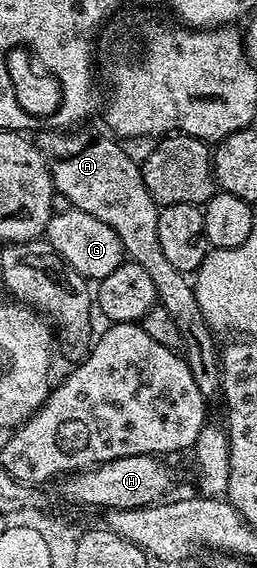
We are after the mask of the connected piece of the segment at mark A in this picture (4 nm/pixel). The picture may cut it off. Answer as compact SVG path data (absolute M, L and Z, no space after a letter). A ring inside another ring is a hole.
M86 127L42 133L36 137L36 144L42 150L42 156L50 167L50 176L54 179L54 192L69 198L73 208L88 215L96 215L100 223L108 223L108 227L112 227L116 235L120 235L125 256L148 271L149 278L155 283L157 304L162 305L168 315L172 315L172 320L180 331L181 348L186 362L190 364L192 379L196 379L196 387L200 388L200 393L207 399L212 399L221 392L222 387L220 345L214 342L217 341L215 334L210 332L200 311L200 303L196 303L194 286L187 274L176 271L176 267L172 267L172 263L164 259L158 230L160 207L144 187L139 162L134 162L118 146L121 144L113 136L82 128Z

